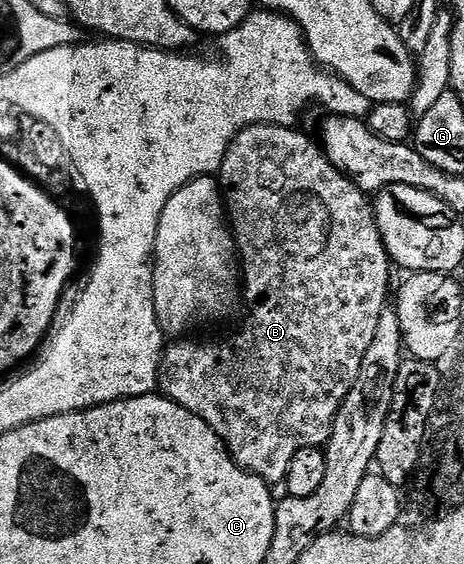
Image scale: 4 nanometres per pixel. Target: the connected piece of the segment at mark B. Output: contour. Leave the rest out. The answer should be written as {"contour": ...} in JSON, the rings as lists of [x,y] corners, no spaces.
{"contour":[[[256,123],[243,129],[234,139],[222,162],[220,182],[224,188],[228,218],[232,224],[234,237],[238,241],[240,266],[244,276],[244,295],[247,300],[254,299],[254,308],[251,309],[246,324],[227,339],[182,339],[179,343],[171,342],[165,352],[164,370],[160,375],[161,390],[169,398],[205,419],[226,440],[241,466],[267,481],[285,480],[292,461],[296,453],[300,453],[300,449],[329,444],[338,411],[357,384],[365,353],[372,344],[381,314],[388,308],[386,298],[389,295],[391,298],[392,295],[392,287],[390,291],[392,260],[378,228],[378,216],[371,196],[363,191],[351,176],[336,166],[315,140],[314,143],[304,132],[293,131],[290,125],[276,123]]]}

